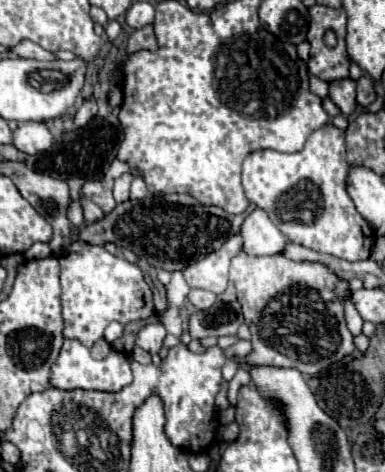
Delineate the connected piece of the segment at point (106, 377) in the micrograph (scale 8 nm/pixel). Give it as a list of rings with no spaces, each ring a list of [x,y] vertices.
[[[64,340],[60,356],[56,364],[52,364],[52,380],[50,386],[64,388],[64,390],[100,390],[100,392],[118,392],[132,382],[132,370],[128,364],[128,356],[120,352],[110,352],[104,360],[94,360],[90,356],[90,348],[84,346],[80,340]]]

